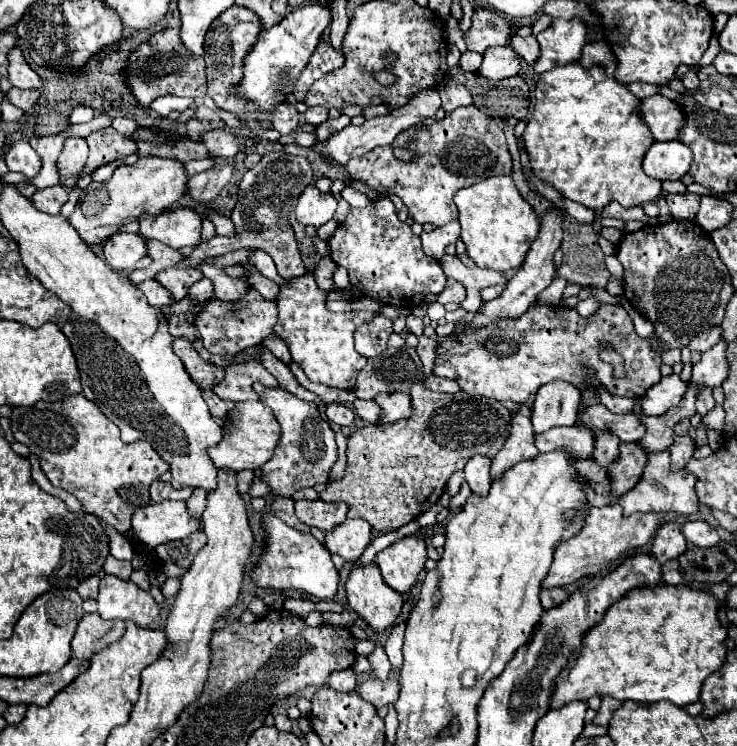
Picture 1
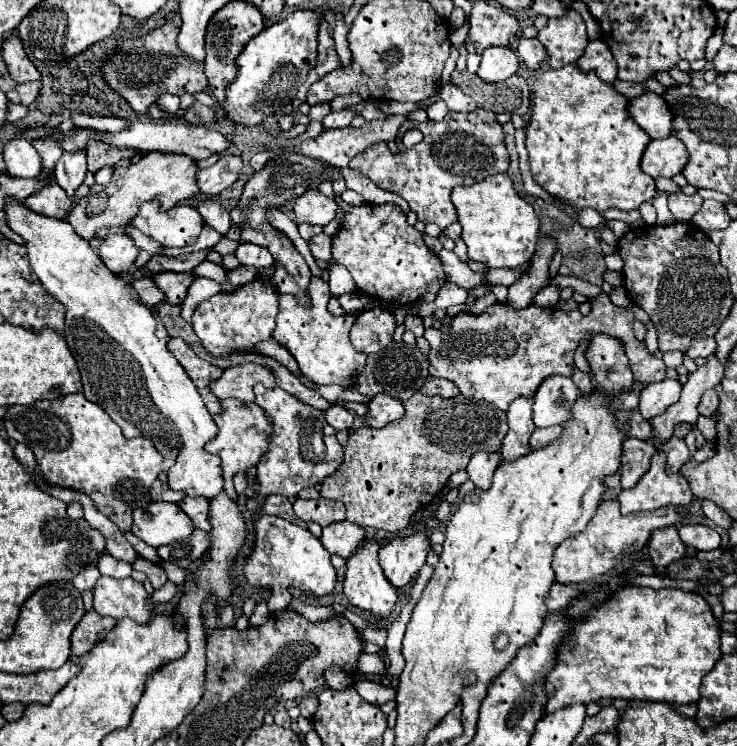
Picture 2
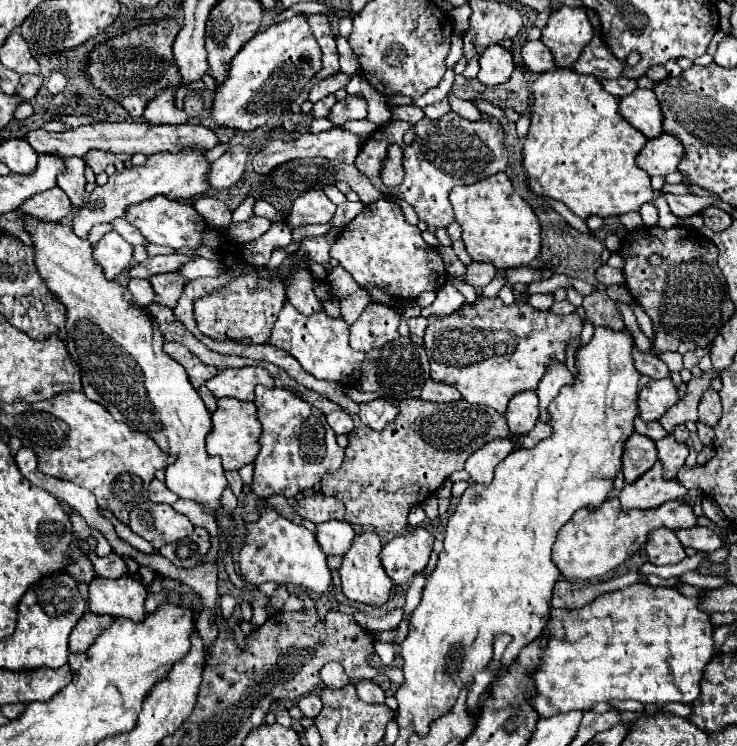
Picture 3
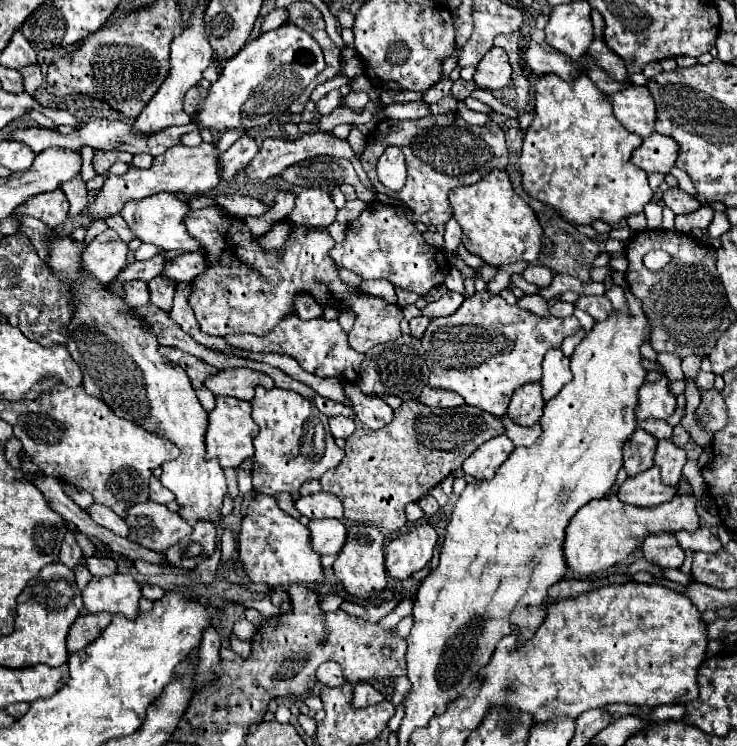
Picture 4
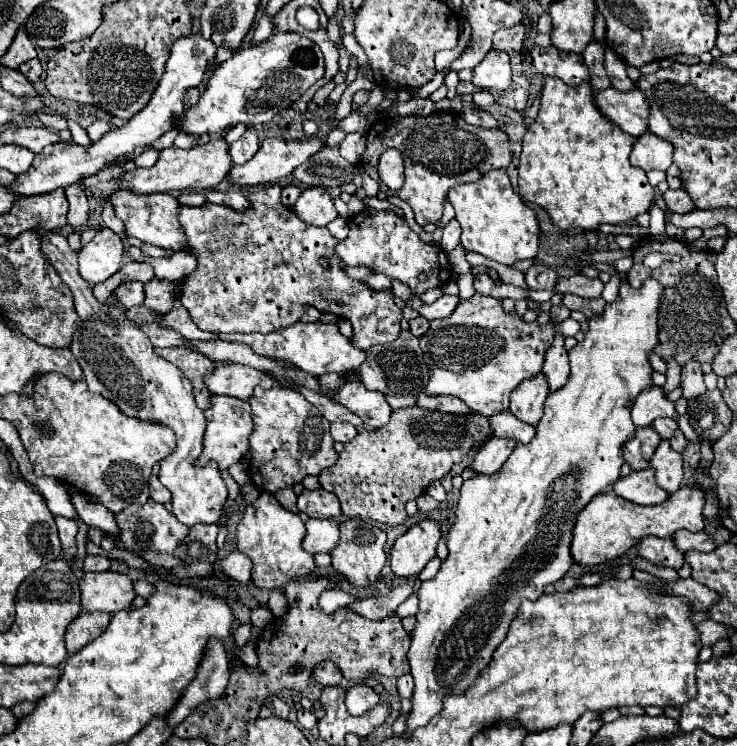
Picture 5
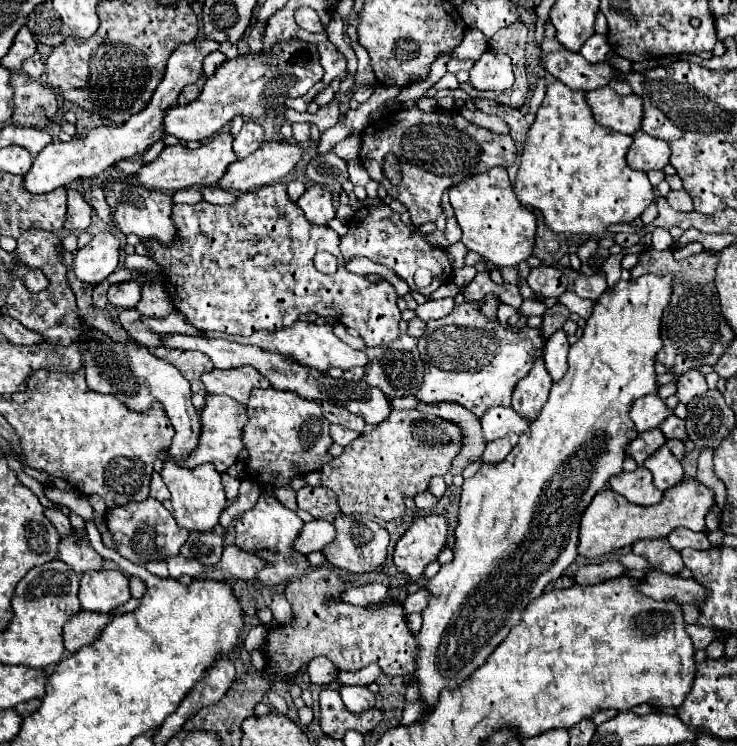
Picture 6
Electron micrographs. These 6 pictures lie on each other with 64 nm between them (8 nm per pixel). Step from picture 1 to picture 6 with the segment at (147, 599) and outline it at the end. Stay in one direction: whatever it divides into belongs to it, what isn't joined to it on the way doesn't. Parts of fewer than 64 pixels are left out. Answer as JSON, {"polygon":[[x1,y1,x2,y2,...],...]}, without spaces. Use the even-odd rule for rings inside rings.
{"polygon":[[118,570,84,572,80,578,78,596,84,610,110,612,130,600,128,576]]}

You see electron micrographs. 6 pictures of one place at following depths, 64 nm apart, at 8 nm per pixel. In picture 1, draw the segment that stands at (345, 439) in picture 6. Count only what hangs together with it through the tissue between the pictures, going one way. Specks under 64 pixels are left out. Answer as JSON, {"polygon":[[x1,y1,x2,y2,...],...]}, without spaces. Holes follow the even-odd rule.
{"polygon":[[338,402,326,406,326,416,328,416,328,422,332,422,332,424,336,424,340,428,352,426,352,422,354,422,352,408,348,408,344,404,338,404]]}

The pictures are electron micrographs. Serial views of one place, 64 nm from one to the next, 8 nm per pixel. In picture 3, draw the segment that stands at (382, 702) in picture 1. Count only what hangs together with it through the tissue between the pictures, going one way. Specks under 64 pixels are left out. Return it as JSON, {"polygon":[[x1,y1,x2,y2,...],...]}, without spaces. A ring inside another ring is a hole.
{"polygon":[[360,680,356,684,356,692,358,692,360,700,364,700,368,704,382,704,384,698,386,698,384,696,384,690,378,684,370,682,370,680]]}

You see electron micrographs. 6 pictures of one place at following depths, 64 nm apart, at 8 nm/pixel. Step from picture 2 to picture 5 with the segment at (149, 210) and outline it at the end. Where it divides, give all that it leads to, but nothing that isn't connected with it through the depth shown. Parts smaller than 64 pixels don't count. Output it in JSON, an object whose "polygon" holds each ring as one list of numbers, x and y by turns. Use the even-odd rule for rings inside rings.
{"polygon":[[116,192,110,200,116,216,124,222,126,234,134,236,146,244,154,244,168,250,182,250,186,246,184,230,178,222,178,200,172,194,152,194,136,196,136,192]]}

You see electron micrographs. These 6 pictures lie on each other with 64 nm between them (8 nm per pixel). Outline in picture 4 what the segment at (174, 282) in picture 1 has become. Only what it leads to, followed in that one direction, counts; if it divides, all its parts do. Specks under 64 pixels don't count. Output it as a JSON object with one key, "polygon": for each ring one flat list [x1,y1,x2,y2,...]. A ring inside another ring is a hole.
{"polygon":[[156,276,154,280,148,282,150,302,154,306,158,306,160,310,164,310,164,312,170,312,170,308,172,308,174,290,176,290,176,284,172,280,168,280,168,278,162,278,162,276]]}

